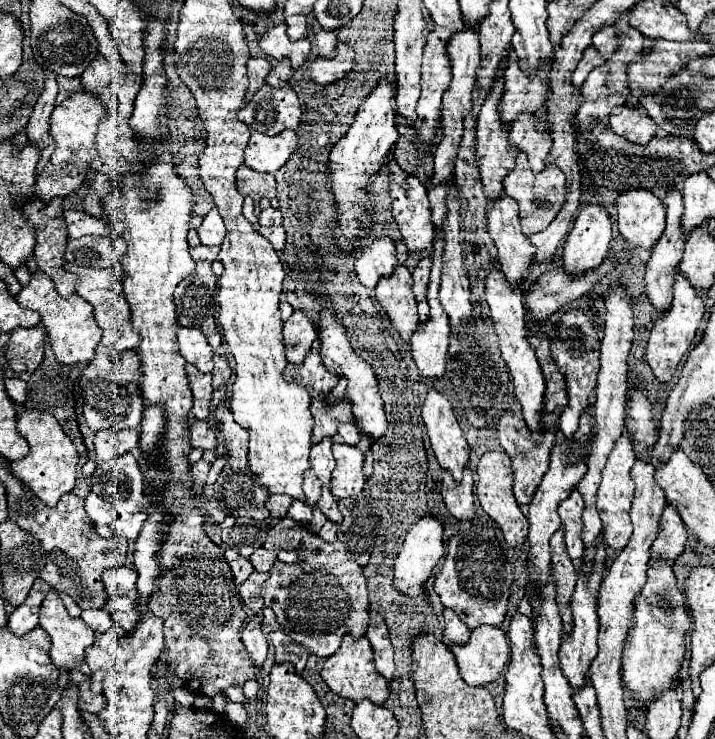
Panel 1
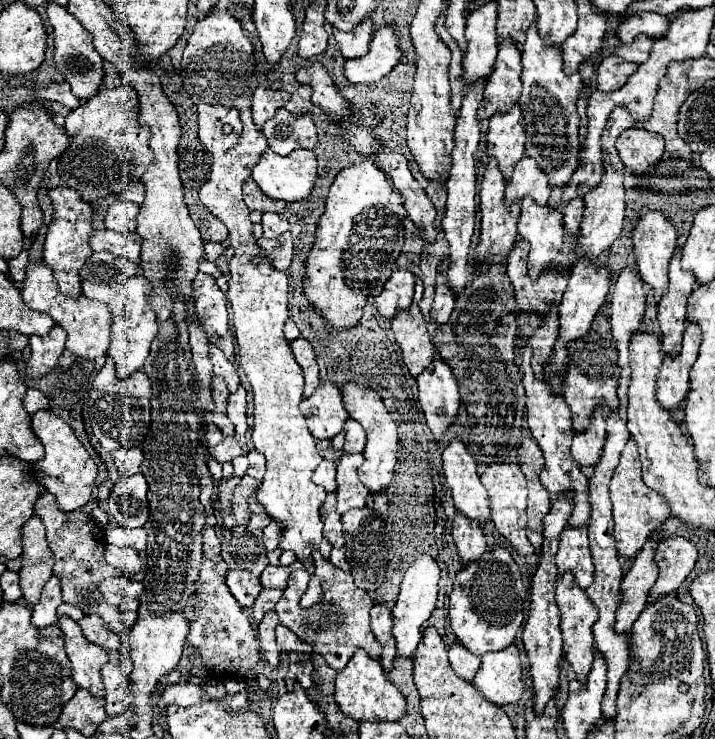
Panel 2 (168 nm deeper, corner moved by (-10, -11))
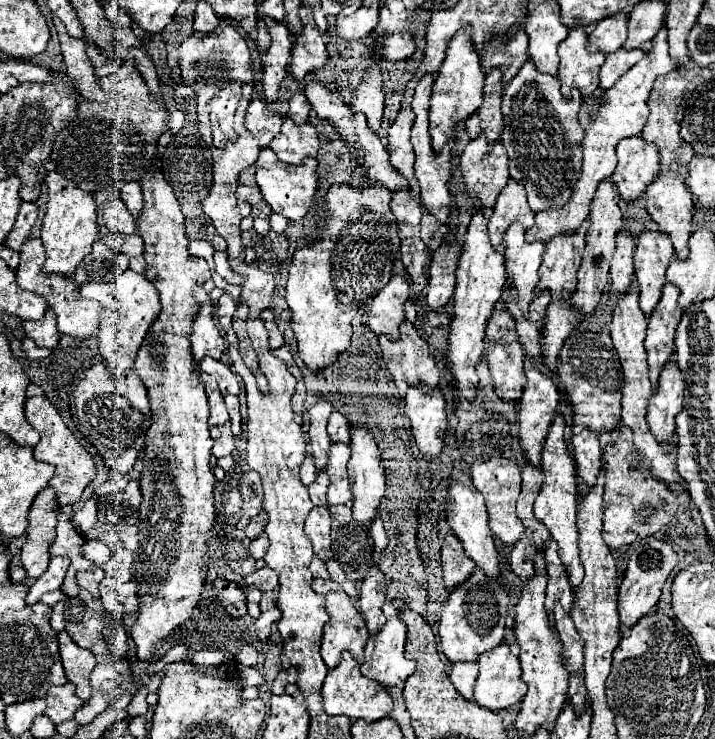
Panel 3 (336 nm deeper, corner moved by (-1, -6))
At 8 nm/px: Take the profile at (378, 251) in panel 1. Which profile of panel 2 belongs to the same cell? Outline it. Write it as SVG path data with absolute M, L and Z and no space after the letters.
M398 267L384 281L380 293L368 295L368 301L374 303L374 307L380 311L380 315L392 319L396 309L410 307L412 295L414 295L414 275L410 271Z

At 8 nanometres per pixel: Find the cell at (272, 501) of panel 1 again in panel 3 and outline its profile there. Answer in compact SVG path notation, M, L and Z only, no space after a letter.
M263 534L261 538L257 538L257 540L251 542L249 552L251 552L251 556L253 556L255 560L259 560L259 558L263 558L263 556L267 554L267 548L269 548L269 538Z

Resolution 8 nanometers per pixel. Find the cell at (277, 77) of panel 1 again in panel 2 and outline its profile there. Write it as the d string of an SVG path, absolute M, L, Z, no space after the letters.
M300 85L300 87L292 93L292 97L290 97L290 101L284 105L284 109L288 109L288 111L294 113L294 115L310 113L310 109L312 109L310 87L308 87L308 85Z

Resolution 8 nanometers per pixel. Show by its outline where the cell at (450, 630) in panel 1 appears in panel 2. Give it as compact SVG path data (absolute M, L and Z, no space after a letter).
M458 639L452 643L450 651L450 663L452 663L452 669L466 681L472 681L472 677L476 675L478 667L480 667L480 657L470 653Z

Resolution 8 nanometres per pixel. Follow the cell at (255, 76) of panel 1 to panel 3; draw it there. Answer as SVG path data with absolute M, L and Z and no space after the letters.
M251 100L245 114L245 128L259 140L261 148L267 148L269 142L279 134L281 124L283 124L281 114L271 112L267 102Z

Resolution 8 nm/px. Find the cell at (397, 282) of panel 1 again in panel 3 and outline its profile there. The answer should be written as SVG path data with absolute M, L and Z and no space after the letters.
M405 320L401 324L401 338L397 342L379 338L379 348L395 384L427 386L429 390L441 384L437 360L411 322Z

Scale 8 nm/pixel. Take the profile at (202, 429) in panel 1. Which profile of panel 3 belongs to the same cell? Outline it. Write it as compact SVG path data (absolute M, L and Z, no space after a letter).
M223 424L223 426L213 426L211 428L211 438L213 438L213 448L211 452L221 458L221 456L227 456L227 454L233 454L233 436L231 436L231 428L229 424Z

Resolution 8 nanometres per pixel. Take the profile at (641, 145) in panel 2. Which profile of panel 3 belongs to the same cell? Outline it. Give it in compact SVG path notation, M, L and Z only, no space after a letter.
M639 136L623 138L617 144L617 160L611 182L625 202L635 202L659 174L657 148Z

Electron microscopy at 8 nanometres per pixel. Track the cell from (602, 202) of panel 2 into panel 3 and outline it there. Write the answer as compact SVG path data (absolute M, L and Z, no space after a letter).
M589 218L583 222L577 234L567 236L559 234L545 246L543 264L539 268L539 284L535 296L541 290L549 290L553 300L567 300L577 288L577 270L581 266L583 250L585 250L585 232L589 226Z

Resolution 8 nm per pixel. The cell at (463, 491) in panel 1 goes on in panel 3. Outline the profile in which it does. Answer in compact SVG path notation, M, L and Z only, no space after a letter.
M451 534L445 538L445 548L441 556L443 556L443 584L449 590L463 584L475 570L473 562L465 558L465 552L461 550L461 542L457 542L457 538Z

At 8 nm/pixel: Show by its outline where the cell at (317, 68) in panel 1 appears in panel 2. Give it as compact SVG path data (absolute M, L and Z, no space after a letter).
M382 27L374 33L370 41L370 51L364 57L346 61L344 77L350 83L374 83L388 75L392 67L400 61L402 53L398 49L398 37L392 27Z

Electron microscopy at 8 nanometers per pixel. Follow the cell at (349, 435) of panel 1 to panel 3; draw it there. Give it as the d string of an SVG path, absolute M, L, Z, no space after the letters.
M337 410L331 414L329 418L329 424L327 424L327 432L329 432L329 438L331 442L349 442L351 438L351 426L347 422L347 418L343 414L339 414Z

